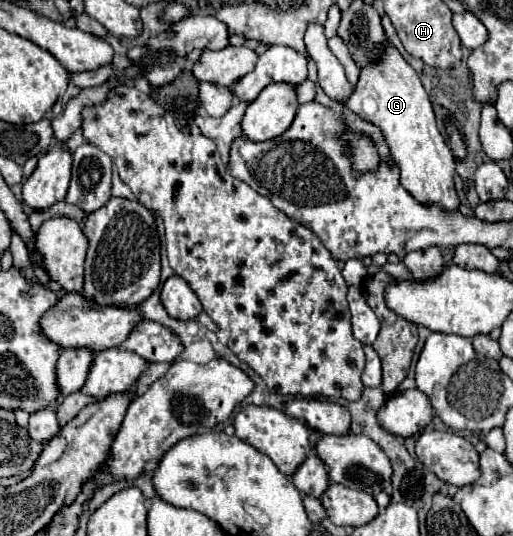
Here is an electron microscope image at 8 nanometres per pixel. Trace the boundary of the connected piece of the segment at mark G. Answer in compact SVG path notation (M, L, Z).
M385 45L379 61L361 69L359 85L351 97L343 99L343 107L361 119L377 125L387 141L393 161L401 169L401 185L421 203L437 203L447 211L459 207L455 193L455 159L443 135L437 129L429 95L425 93L417 71L401 57L393 45Z

